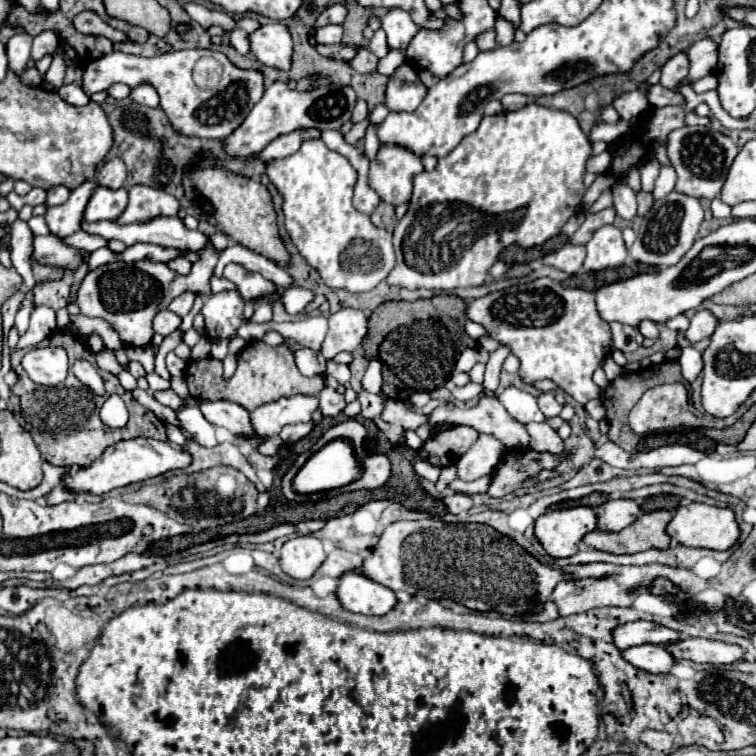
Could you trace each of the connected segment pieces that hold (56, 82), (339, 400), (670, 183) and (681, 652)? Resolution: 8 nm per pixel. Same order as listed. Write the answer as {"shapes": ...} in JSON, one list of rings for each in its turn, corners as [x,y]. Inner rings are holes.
{"shapes":[[[[58,54],[58,60],[52,60],[52,64],[50,64],[50,68],[48,68],[48,72],[44,74],[44,80],[48,82],[48,84],[52,84],[56,90],[62,86],[62,82],[64,82],[64,76],[66,76],[66,62],[64,62],[64,58]]],[[[324,388],[318,396],[320,400],[320,410],[324,416],[336,416],[338,412],[344,410],[346,402],[344,402],[344,396],[338,394],[334,388]]],[[[662,166],[660,168],[660,176],[656,180],[656,188],[654,188],[654,198],[664,198],[666,194],[670,194],[674,190],[676,184],[676,172],[672,166]]],[[[686,638],[686,642],[678,642],[678,646],[666,646],[666,650],[670,650],[670,654],[676,658],[686,658],[692,662],[734,664],[744,660],[744,650],[740,646],[706,638]]]]}

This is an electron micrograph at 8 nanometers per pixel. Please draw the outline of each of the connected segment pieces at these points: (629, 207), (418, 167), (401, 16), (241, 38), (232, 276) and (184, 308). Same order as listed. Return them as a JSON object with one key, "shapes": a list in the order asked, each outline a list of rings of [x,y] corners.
{"shapes":[[[[626,184],[614,188],[614,208],[620,218],[632,220],[636,216],[636,192]]],[[[380,144],[376,158],[370,162],[368,186],[386,204],[406,204],[412,196],[414,174],[422,170],[424,166],[412,150],[396,144]]],[[[390,10],[382,20],[382,30],[388,36],[388,46],[406,52],[410,40],[418,32],[418,26],[406,10]]],[[[240,28],[232,30],[232,34],[230,34],[230,44],[232,44],[240,54],[250,54],[250,38],[248,38],[248,34],[246,34],[244,30],[240,30]]],[[[228,264],[224,268],[224,278],[232,280],[238,286],[240,296],[244,300],[252,300],[252,298],[260,298],[260,296],[268,296],[276,292],[276,286],[270,280],[266,280],[258,272],[248,272],[240,264]]],[[[190,292],[180,294],[180,296],[178,296],[178,298],[174,298],[174,302],[170,304],[170,310],[172,310],[172,312],[176,312],[178,316],[186,316],[186,314],[190,312],[190,308],[192,308],[194,300],[196,300],[196,294],[190,294]]]]}

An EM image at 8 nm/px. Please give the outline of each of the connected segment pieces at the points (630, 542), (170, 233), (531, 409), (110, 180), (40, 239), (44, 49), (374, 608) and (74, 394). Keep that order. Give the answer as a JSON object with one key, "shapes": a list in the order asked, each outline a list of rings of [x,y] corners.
{"shapes":[[[[656,510],[650,514],[642,514],[636,522],[614,534],[592,530],[582,538],[582,542],[590,548],[612,554],[634,554],[650,548],[664,550],[670,546],[670,536],[666,534],[670,518],[672,518],[670,512]]],[[[158,216],[146,222],[136,224],[118,224],[118,222],[84,222],[82,230],[90,234],[98,234],[106,240],[118,238],[128,246],[136,242],[150,242],[172,248],[188,248],[198,250],[198,246],[206,246],[206,236],[198,230],[188,230],[178,216]]],[[[506,388],[502,394],[498,394],[498,400],[508,410],[508,414],[522,424],[544,422],[544,414],[538,408],[536,396],[530,392],[518,388]]],[[[112,158],[112,160],[104,162],[104,166],[96,174],[96,182],[100,186],[112,188],[112,190],[122,188],[126,182],[126,166],[124,166],[122,158]]],[[[34,236],[34,260],[40,264],[52,264],[64,270],[64,276],[70,276],[72,270],[80,264],[76,250],[62,244],[58,236]]],[[[44,30],[34,38],[32,58],[40,60],[46,54],[56,54],[56,50],[58,50],[58,36],[52,30]]],[[[356,570],[342,574],[336,596],[346,610],[364,616],[384,616],[398,602],[396,594],[390,588],[358,574]]],[[[16,350],[12,352],[12,370],[18,374],[18,390],[26,390],[20,398],[22,404],[22,414],[20,414],[20,424],[24,430],[28,430],[34,438],[34,442],[38,444],[40,452],[44,454],[46,462],[54,464],[54,466],[90,466],[108,446],[120,442],[120,440],[130,440],[136,436],[146,436],[146,438],[154,438],[154,440],[166,440],[166,430],[164,430],[164,422],[160,422],[154,412],[146,410],[142,404],[138,404],[134,400],[134,396],[124,390],[120,386],[112,388],[112,394],[120,394],[120,398],[126,402],[128,412],[130,412],[130,420],[122,430],[112,430],[108,426],[102,424],[102,420],[98,418],[98,410],[102,406],[102,398],[96,398],[84,384],[80,384],[74,374],[68,374],[68,378],[58,386],[58,388],[48,388],[48,386],[34,386],[34,382],[30,382],[20,366],[22,356],[26,354],[26,350]]]]}

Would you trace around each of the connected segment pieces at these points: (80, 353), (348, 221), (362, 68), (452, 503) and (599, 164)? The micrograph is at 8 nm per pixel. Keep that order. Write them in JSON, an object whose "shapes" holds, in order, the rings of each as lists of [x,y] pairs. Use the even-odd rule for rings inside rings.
{"shapes":[[[[54,332],[50,338],[46,338],[44,342],[40,342],[40,346],[50,346],[54,340],[54,346],[62,346],[66,352],[68,352],[68,358],[70,362],[78,360],[78,358],[86,358],[92,362],[92,352],[82,344],[82,340],[78,336],[72,336],[70,332]]],[[[320,138],[304,140],[296,154],[266,162],[266,174],[282,194],[284,228],[292,244],[318,270],[326,286],[370,292],[387,278],[394,268],[392,233],[374,226],[369,215],[353,206],[356,172],[350,178],[350,162],[342,154],[330,150]]],[[[364,46],[356,48],[356,56],[348,62],[356,72],[374,72],[378,58]]],[[[452,494],[452,496],[442,498],[442,502],[450,514],[460,514],[460,512],[472,508],[472,498],[468,494]]],[[[602,152],[600,156],[592,156],[586,164],[586,170],[588,172],[594,172],[594,174],[604,174],[608,168],[610,168],[610,162],[612,162],[612,156],[610,152]]]]}

